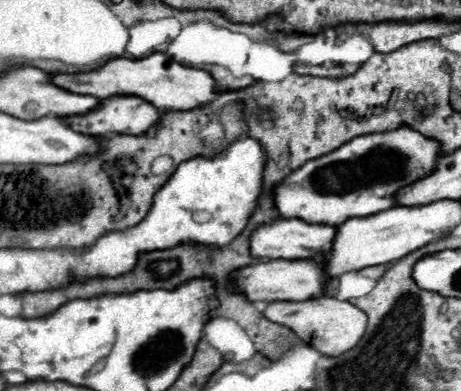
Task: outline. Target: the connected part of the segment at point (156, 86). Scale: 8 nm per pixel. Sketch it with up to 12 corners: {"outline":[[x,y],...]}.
{"outline":[[164,53],[110,59],[52,83],[106,99],[188,111],[220,95],[210,73]]}

